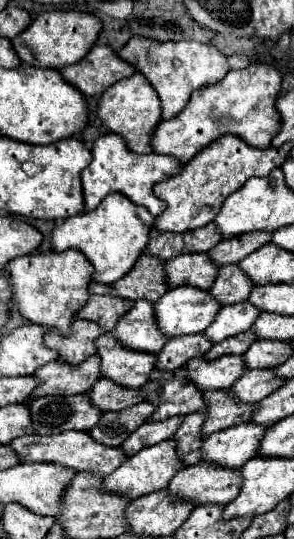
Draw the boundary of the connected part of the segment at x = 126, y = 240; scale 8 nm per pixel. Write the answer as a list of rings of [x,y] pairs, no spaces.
[[[109,194],[93,212],[75,214],[63,220],[61,226],[55,226],[53,250],[55,252],[63,252],[69,248],[81,250],[95,268],[93,280],[101,284],[113,284],[117,282],[117,278],[123,278],[133,268],[137,258],[143,254],[145,244],[149,242],[147,236],[149,230],[153,228],[153,220],[155,218],[147,208],[133,204],[127,196]]]

